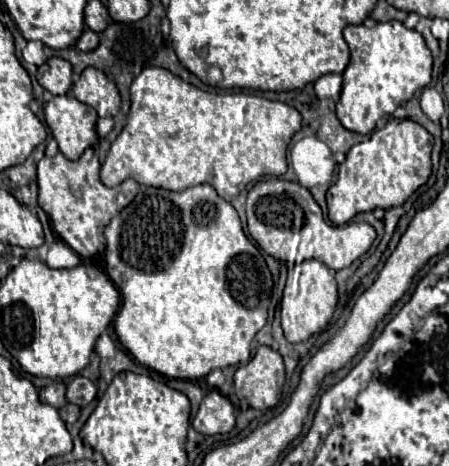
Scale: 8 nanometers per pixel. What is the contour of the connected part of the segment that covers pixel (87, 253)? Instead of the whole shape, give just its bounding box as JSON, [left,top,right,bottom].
[37,148,137,258]

